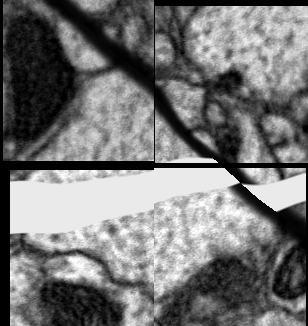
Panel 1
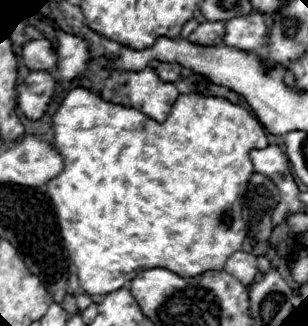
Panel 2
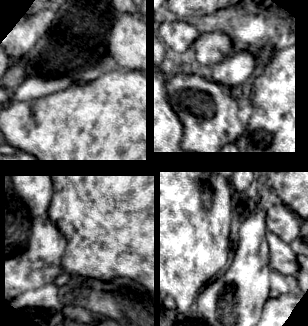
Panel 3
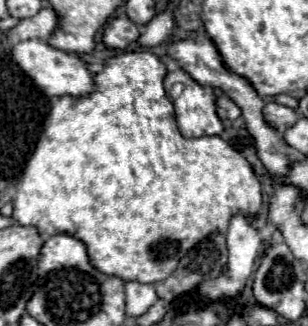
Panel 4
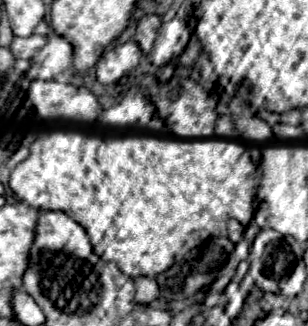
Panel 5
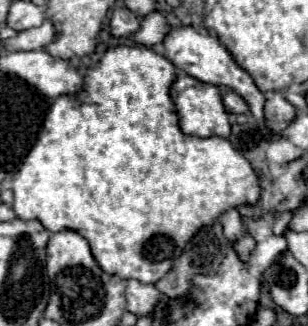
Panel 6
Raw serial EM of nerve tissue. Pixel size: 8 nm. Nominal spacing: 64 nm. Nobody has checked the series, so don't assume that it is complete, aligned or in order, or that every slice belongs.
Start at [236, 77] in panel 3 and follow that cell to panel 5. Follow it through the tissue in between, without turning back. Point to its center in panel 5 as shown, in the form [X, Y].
[173, 38]

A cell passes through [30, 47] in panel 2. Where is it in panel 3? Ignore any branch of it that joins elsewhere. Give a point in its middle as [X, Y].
[211, 47]

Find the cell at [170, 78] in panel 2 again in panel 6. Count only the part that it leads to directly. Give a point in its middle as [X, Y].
[233, 103]

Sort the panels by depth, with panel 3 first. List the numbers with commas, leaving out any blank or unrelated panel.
3, 1, 5, 2, 4, 6

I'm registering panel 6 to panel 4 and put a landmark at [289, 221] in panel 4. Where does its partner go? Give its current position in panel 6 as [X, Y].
[288, 222]

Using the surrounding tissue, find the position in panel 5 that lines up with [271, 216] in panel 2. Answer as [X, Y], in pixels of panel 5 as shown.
[206, 273]

